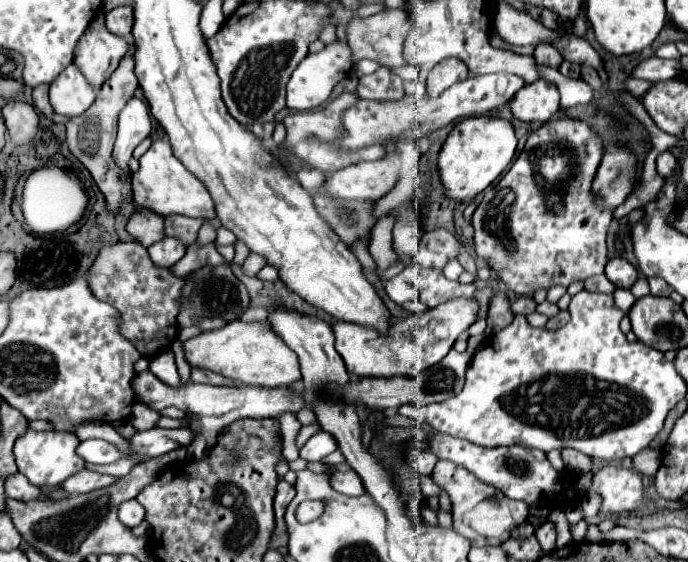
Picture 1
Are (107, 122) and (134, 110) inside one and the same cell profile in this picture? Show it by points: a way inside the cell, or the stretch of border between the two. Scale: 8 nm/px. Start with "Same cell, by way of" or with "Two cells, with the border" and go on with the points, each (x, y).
Two cells, with the border (126, 172), (113, 159), (112, 152), (118, 131), (119, 113), (123, 110), (124, 104), (127, 104), (127, 101), (134, 96)

